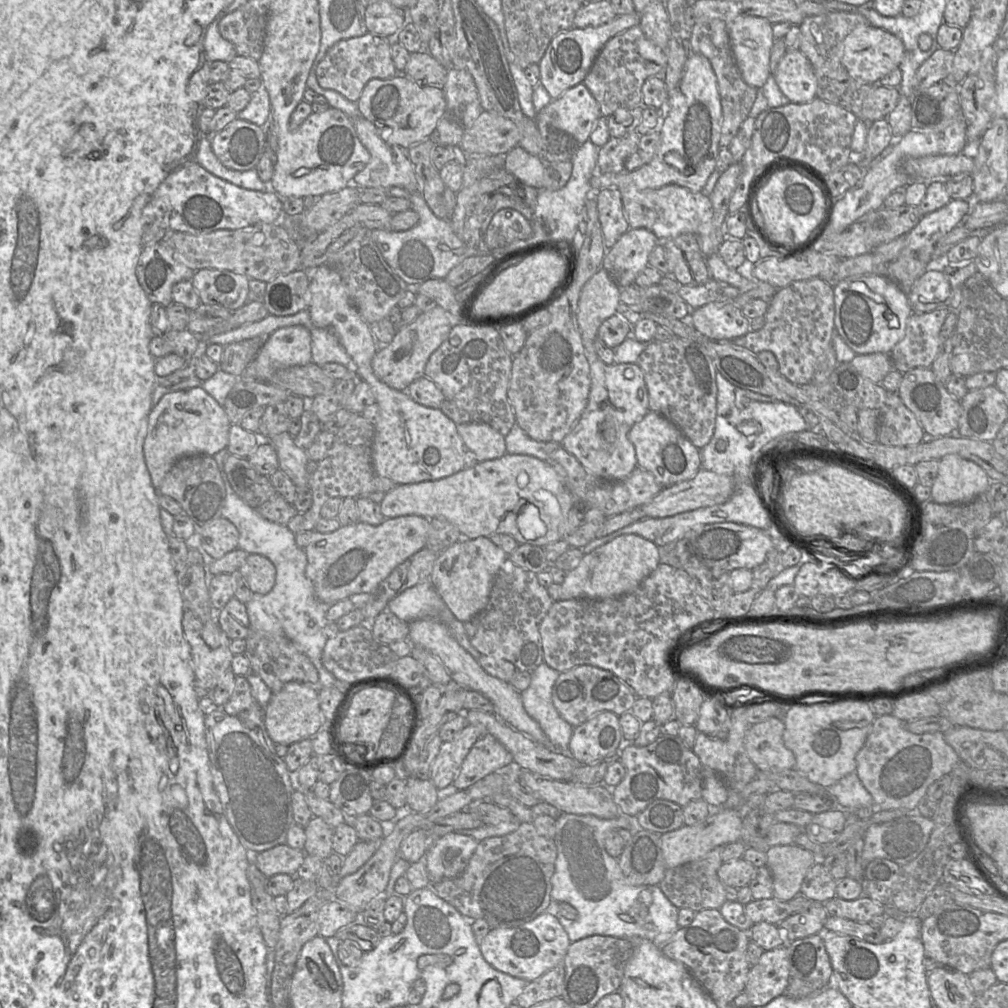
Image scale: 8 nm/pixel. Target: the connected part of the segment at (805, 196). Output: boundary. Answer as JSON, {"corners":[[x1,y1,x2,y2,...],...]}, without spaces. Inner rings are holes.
{"corners":[[782,170,773,174,756,193,756,206,763,220,763,232,771,240,789,246,800,244,814,230,824,211,820,188,795,170]]}

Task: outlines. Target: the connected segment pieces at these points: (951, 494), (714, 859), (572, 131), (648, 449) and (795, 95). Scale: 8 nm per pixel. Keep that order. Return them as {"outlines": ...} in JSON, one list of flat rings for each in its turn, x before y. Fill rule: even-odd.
{"outlines":[[[948,454,939,460,939,469,931,487,931,500,938,504,967,504,979,495,985,495,991,480,975,462,956,454]],[[720,845,705,857,674,868,668,868,659,887,669,901,677,908,687,908,694,912,705,909,720,909,726,901,726,886,718,877,718,869,723,860,721,853,726,845]],[[583,83,566,90,538,112,551,127,570,135,578,145,586,142,601,117,597,101]],[[649,411,628,433,636,451,637,465,650,472,662,488,693,478,701,469,700,450,663,415]],[[800,50,787,52,783,56,774,79,791,103,809,103,817,96,817,78,814,69]]]}

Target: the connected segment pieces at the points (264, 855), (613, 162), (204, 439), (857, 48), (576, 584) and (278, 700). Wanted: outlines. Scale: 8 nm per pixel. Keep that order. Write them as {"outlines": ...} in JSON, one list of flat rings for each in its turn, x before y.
{"outlines":[[[280,844,259,852,254,858,254,863,267,878,276,874,295,876,305,855,303,850]],[[637,131,619,138,611,137,598,150,597,172,619,173,624,171,625,161,637,148,640,137]],[[202,387,165,394,151,409,143,451,153,486,158,490,164,477,177,460,192,455,215,456,227,448,229,421,225,410]],[[862,25,844,39,841,62,855,80,879,85,884,76,899,68,904,55,905,47,898,37,881,28]],[[621,535,584,555,579,565,567,572,559,600,608,599,634,591,660,564,660,549,636,535]],[[297,681,286,683,279,692,272,694,265,707,264,724,270,739,275,744,289,746,310,739,323,725,318,689,313,685]]]}

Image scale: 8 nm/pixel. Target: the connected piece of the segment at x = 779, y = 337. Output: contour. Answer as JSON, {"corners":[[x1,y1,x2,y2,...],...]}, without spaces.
{"corners":[[822,278,796,281,779,288,765,316,765,325,758,331,749,331,731,343,754,354,771,351,779,364,779,372,796,385,812,382,814,371,826,350,832,346,835,329,834,287]]}

